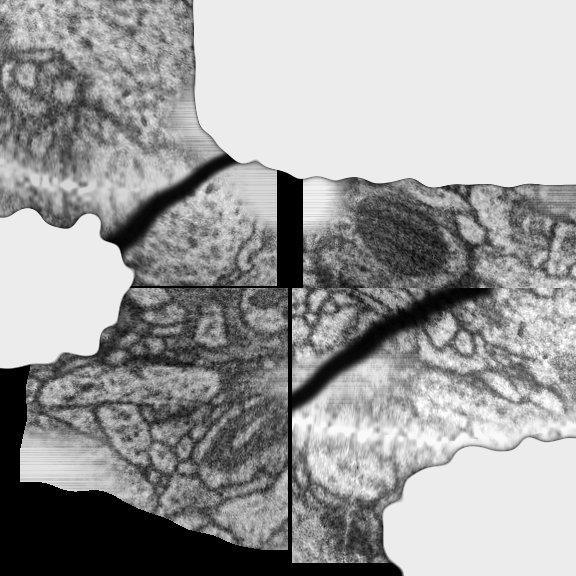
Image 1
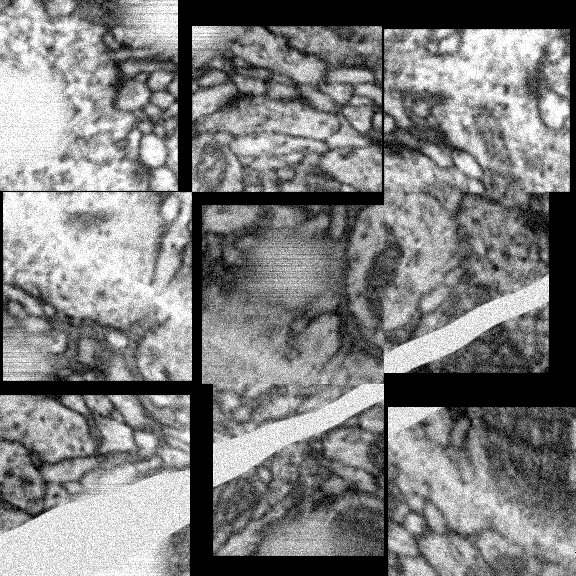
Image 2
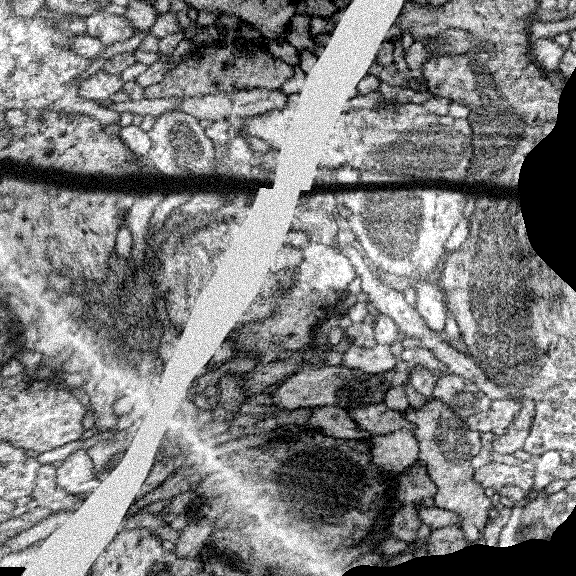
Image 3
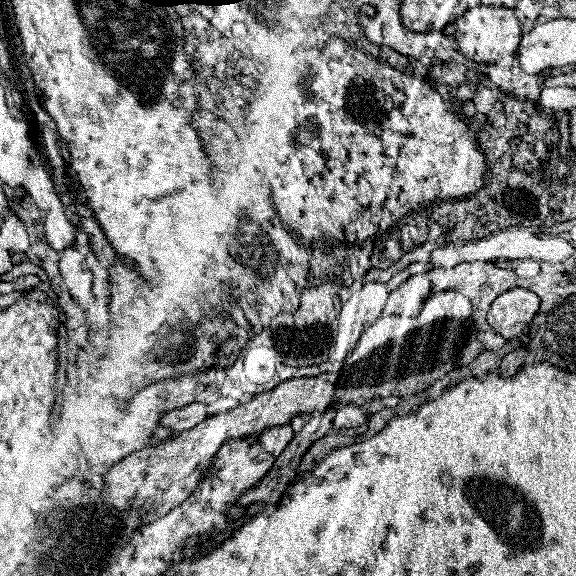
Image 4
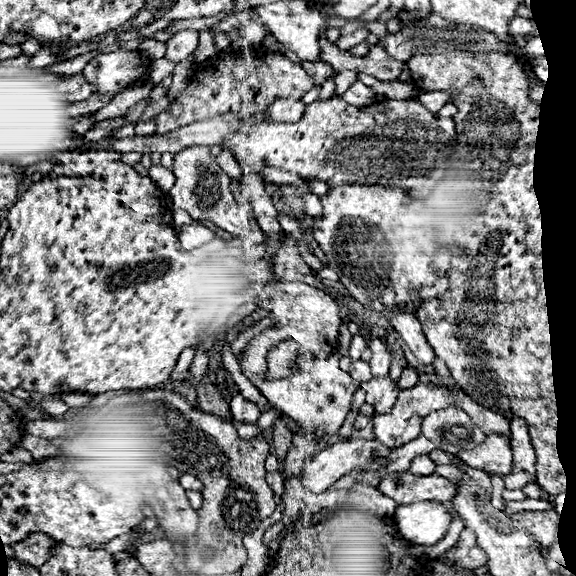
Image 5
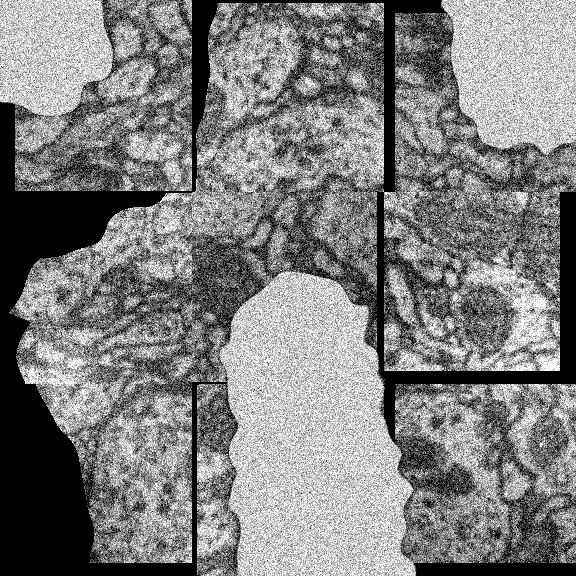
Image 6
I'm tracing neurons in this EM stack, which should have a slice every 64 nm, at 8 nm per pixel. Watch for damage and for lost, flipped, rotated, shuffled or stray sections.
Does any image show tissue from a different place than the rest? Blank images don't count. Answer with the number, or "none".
4

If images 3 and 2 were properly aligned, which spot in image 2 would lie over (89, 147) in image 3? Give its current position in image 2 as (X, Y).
(103, 165)

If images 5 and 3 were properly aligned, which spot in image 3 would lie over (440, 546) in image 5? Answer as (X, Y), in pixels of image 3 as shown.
(401, 476)

